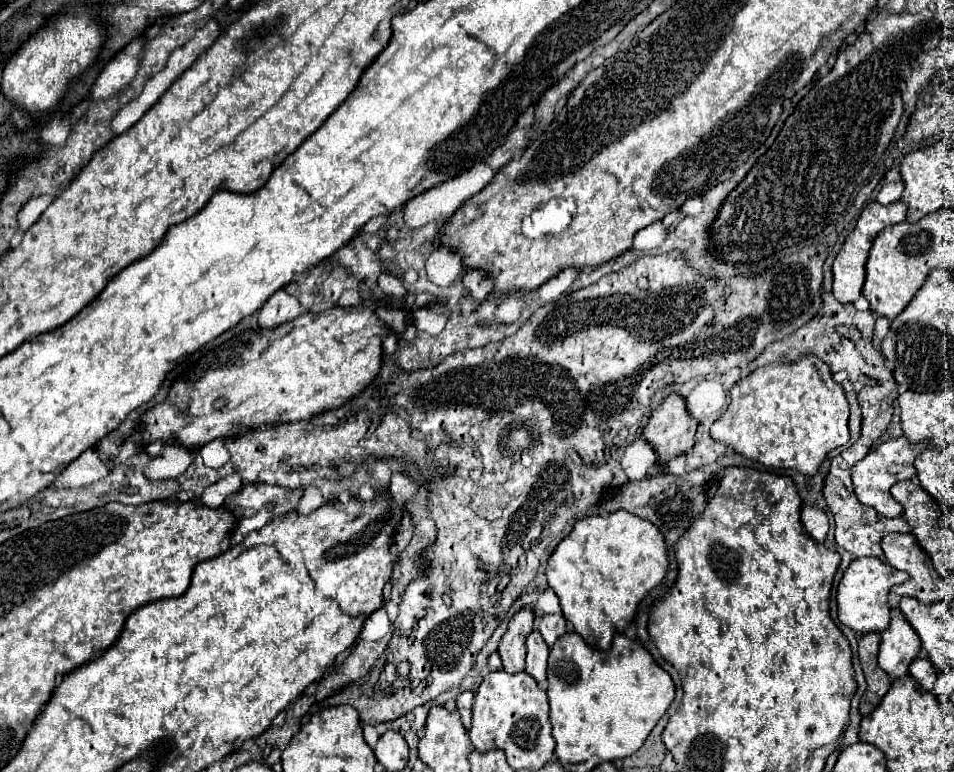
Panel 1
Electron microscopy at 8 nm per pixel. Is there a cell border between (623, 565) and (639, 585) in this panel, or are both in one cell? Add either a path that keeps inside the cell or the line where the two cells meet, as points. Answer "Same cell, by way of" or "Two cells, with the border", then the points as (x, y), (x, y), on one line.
Same cell, by way of (628, 575)

